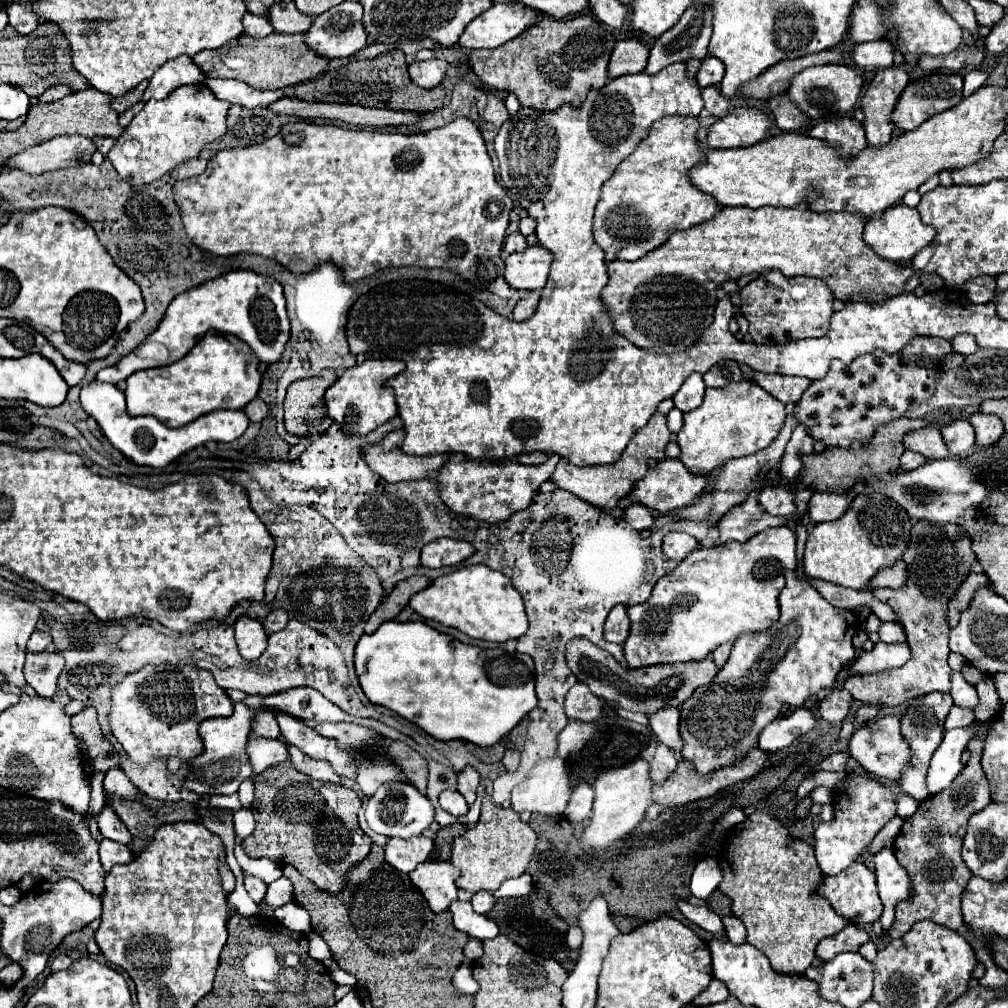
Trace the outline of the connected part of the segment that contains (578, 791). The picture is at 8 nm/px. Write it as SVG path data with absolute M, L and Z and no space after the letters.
M582 782L574 788L572 796L570 796L570 802L566 806L566 812L564 816L570 820L570 822L586 822L592 814L592 802L594 802L594 788L592 784Z

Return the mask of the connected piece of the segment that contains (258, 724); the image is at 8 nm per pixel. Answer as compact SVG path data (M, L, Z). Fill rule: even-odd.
M260 710L252 722L252 736L254 738L280 738L278 722L274 718L274 712Z

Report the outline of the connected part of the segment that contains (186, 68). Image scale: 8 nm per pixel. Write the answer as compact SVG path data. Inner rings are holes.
M180 56L174 58L172 62L166 62L164 66L160 66L160 70L156 70L156 74L152 76L146 92L144 92L144 102L148 102L150 98L166 98L172 90L186 86L186 84L202 84L204 82L204 72L196 70L196 66L192 66L192 58L188 56Z

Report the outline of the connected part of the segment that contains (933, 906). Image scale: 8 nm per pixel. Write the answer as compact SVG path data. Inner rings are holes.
M978 737L970 741L966 749L971 752L971 756L960 774L946 790L930 796L930 800L920 802L918 812L912 818L904 820L902 830L894 840L894 854L900 866L904 866L910 876L912 894L910 898L896 904L896 920L888 930L890 938L904 936L914 922L924 918L950 930L958 930L960 926L964 926L960 912L960 894L964 892L972 874L966 870L960 858L962 840L966 834L968 818L990 804L989 782L981 766L983 739Z

